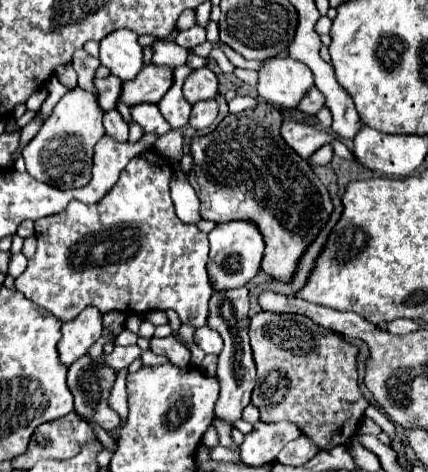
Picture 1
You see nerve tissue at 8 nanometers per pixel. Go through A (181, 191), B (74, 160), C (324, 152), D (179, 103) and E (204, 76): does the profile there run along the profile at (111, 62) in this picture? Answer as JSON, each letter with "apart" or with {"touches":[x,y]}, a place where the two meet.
{"A":"apart","B":"apart","C":"apart","D":"apart","E":"apart"}

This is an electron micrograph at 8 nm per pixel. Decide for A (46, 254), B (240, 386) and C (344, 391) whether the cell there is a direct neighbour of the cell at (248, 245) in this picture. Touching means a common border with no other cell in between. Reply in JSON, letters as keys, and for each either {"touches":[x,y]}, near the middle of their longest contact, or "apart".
{"A":{"touches":[207,264]},"B":{"touches":[228,290]},"C":"apart"}

